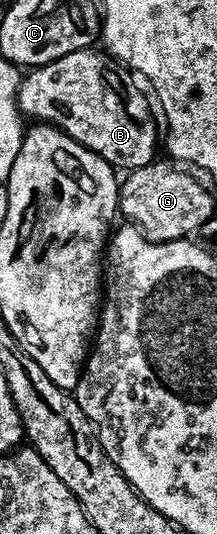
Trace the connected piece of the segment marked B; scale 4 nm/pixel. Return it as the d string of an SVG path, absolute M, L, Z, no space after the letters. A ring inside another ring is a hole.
M89 46L82 50L74 50L62 58L49 64L42 64L33 68L28 77L19 81L16 89L16 107L25 117L33 116L33 121L41 124L51 124L54 128L61 128L74 142L94 150L98 158L102 158L112 168L117 170L131 170L141 168L157 159L156 152L156 124L148 117L148 112L140 103L144 96L135 92L128 85L123 76L121 65L113 60L107 52Z

